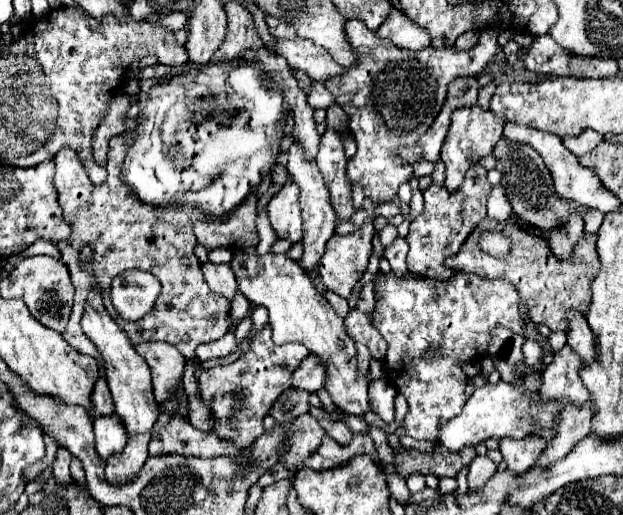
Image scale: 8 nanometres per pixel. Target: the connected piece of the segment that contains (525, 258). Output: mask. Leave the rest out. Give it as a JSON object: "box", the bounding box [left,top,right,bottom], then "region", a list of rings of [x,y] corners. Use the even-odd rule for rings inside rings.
{"box":[448,218,600,330],"region":[[[486,218],[480,226],[474,228],[474,232],[468,236],[468,240],[460,246],[458,254],[448,258],[448,266],[456,272],[474,272],[482,278],[498,278],[510,282],[518,294],[520,294],[520,304],[528,308],[530,320],[534,324],[546,324],[550,330],[566,330],[566,314],[570,310],[580,312],[582,316],[588,314],[590,308],[590,284],[596,278],[600,270],[600,260],[596,256],[596,234],[582,234],[580,240],[574,246],[574,252],[568,260],[558,260],[548,242],[540,236],[534,236],[526,230],[522,230],[514,222],[498,222],[492,218]],[[484,230],[498,230],[506,232],[512,238],[512,250],[506,258],[492,258],[478,248],[478,236]]]}

